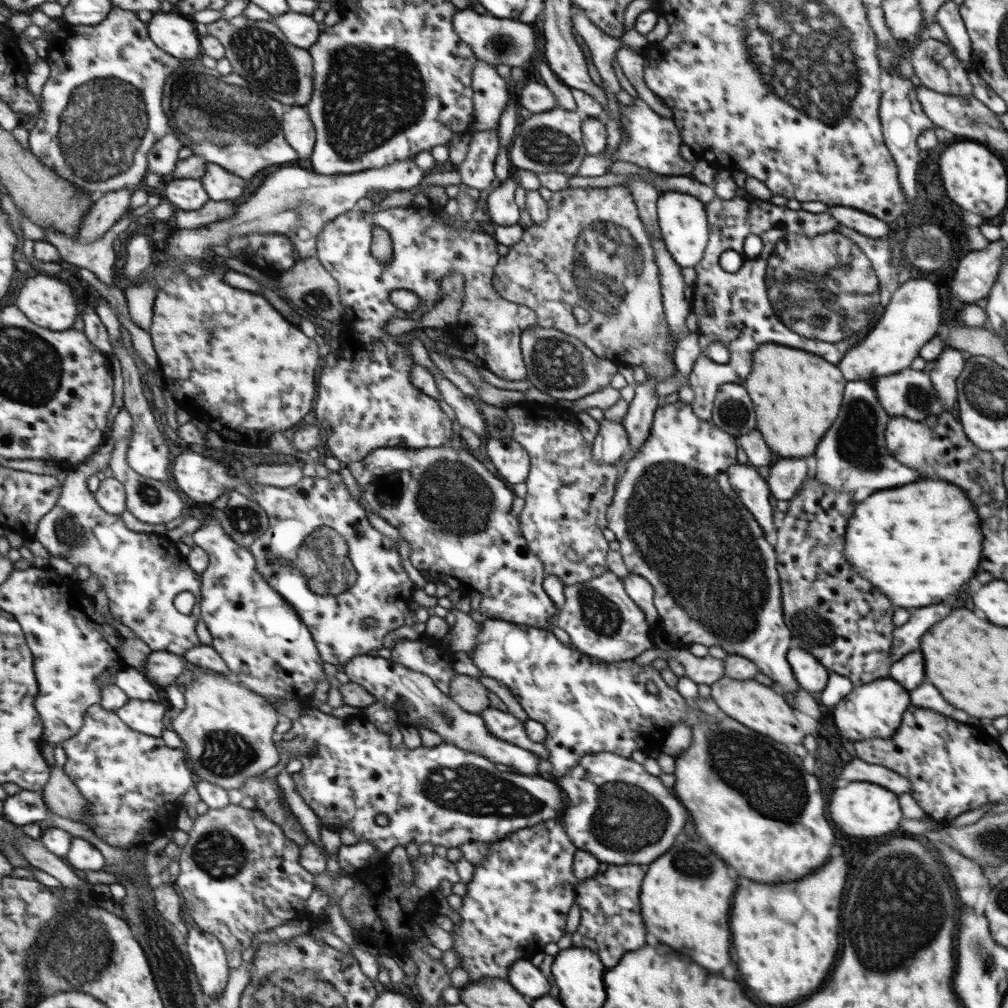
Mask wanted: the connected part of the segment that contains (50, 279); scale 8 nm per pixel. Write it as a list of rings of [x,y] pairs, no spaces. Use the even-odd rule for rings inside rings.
[[[44,272],[30,278],[20,292],[18,302],[15,302],[36,323],[43,328],[53,329],[55,332],[72,331],[77,328],[79,312],[79,299],[74,296],[72,286],[64,284],[58,276]]]

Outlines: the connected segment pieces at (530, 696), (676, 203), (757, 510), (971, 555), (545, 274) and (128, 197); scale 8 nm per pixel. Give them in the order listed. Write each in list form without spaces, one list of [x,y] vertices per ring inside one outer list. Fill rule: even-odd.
[[[486,619],[480,623],[481,630],[477,636],[477,646],[470,656],[472,662],[488,678],[495,678],[507,686],[512,696],[521,704],[530,719],[545,726],[548,732],[544,739],[548,747],[553,771],[550,777],[561,777],[580,763],[580,760],[593,753],[613,752],[628,756],[634,750],[652,755],[662,748],[670,729],[680,721],[686,721],[691,728],[698,723],[717,721],[717,716],[706,715],[692,708],[685,697],[672,686],[666,686],[660,678],[660,671],[651,664],[640,666],[633,660],[615,663],[594,663],[594,658],[580,649],[566,648],[548,628],[534,628],[505,620]]]
[[[661,193],[657,200],[657,219],[668,252],[681,268],[695,267],[704,256],[709,241],[705,202],[690,193]]]
[[[738,464],[729,468],[730,481],[737,495],[745,503],[758,524],[765,528],[766,534],[772,534],[772,504],[770,504],[770,491],[766,478],[756,472],[756,467],[751,464]]]
[[[920,480],[902,488],[876,492],[859,502],[850,525],[846,558],[856,572],[902,608],[922,608],[954,600],[960,586],[978,570],[982,530],[966,494],[942,480]]]
[[[616,185],[606,188],[572,188],[568,186],[559,192],[554,192],[552,198],[547,202],[548,218],[540,224],[534,223],[532,226],[524,228],[522,238],[509,247],[508,254],[501,256],[501,262],[496,266],[495,275],[492,278],[494,290],[510,302],[527,306],[538,316],[538,326],[544,329],[555,329],[559,332],[574,336],[580,340],[584,346],[590,348],[596,356],[610,360],[614,365],[620,367],[630,367],[635,365],[643,366],[647,375],[655,376],[656,380],[664,380],[670,375],[674,375],[677,370],[674,360],[672,346],[669,343],[669,321],[664,313],[664,297],[662,296],[662,283],[660,279],[660,268],[657,265],[657,253],[653,249],[653,243],[649,231],[645,228],[645,223],[641,220],[640,210],[633,199],[633,193],[628,187]],[[574,306],[587,306],[591,313],[590,320],[586,324],[579,324],[574,318],[572,310]]]
[[[126,188],[98,197],[98,202],[89,215],[86,215],[85,223],[82,223],[80,240],[92,243],[107,236],[131,210],[132,194],[134,190]]]

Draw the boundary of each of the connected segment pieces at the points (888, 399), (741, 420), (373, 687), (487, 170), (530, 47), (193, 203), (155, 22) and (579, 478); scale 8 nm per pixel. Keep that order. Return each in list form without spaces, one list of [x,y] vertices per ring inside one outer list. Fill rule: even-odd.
[[[908,368],[894,376],[884,376],[874,386],[880,405],[890,417],[905,416],[924,421],[928,416],[945,412],[942,398],[938,397],[931,376],[924,371]]]
[[[728,383],[718,389],[711,420],[735,437],[757,428],[754,404],[743,384]]]
[[[358,655],[346,665],[347,676],[373,693],[375,702],[387,702],[400,712],[408,714],[408,722],[416,728],[428,728],[437,732],[444,743],[457,745],[466,752],[489,757],[493,762],[511,766],[519,774],[538,775],[539,758],[529,750],[518,748],[509,742],[498,740],[488,729],[484,718],[480,715],[461,709],[457,701],[453,701],[443,693],[430,676],[416,672],[398,664],[397,661],[380,656]]]
[[[498,127],[492,131],[471,134],[471,145],[466,158],[458,165],[462,185],[478,191],[490,188],[494,175],[494,162],[498,156]]]
[[[474,8],[460,9],[453,16],[453,25],[458,36],[473,49],[477,60],[486,64],[498,66],[506,64],[514,70],[524,66],[536,50],[536,36],[530,23],[522,23],[505,18],[498,18],[492,14],[481,15]]]
[[[172,178],[167,185],[166,198],[180,209],[200,210],[212,199],[204,186],[203,179]]]
[[[181,12],[157,13],[149,22],[155,43],[184,62],[201,58],[203,44],[196,22]]]
[[[516,404],[507,406],[506,412],[513,422],[513,431],[511,437],[519,441],[529,453],[532,460],[532,470],[526,480],[527,495],[525,505],[520,513],[522,516],[522,532],[526,532],[526,540],[529,548],[538,556],[542,556],[546,574],[556,575],[564,585],[573,585],[576,583],[586,583],[590,579],[604,575],[608,570],[606,564],[606,552],[608,540],[604,540],[602,530],[606,528],[606,508],[612,502],[612,490],[616,484],[616,476],[620,476],[618,464],[600,465],[597,460],[592,460],[593,450],[584,442],[580,434],[580,426],[566,422],[565,419],[558,418],[549,420],[541,415],[535,416],[528,408]],[[570,546],[576,549],[577,554],[584,561],[574,563],[566,557],[566,551]]]

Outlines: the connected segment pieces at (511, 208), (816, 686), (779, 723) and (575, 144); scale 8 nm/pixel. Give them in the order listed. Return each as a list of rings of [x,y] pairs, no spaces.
[[[511,176],[490,192],[486,204],[492,222],[502,226],[512,226],[519,222],[521,208],[515,201],[517,186],[516,177]]]
[[[796,646],[790,649],[788,659],[801,688],[815,695],[825,689],[830,671],[822,666],[810,651],[802,650]]]
[[[724,676],[709,686],[712,697],[721,708],[721,714],[741,722],[756,732],[764,732],[766,736],[782,742],[782,744],[801,744],[804,740],[804,730],[798,724],[798,718],[794,716],[794,710],[786,704],[786,700],[776,694],[776,690],[770,690],[768,686],[762,686],[754,679],[734,680],[733,677]]]
[[[560,106],[532,114],[525,120],[521,119],[520,134],[514,139],[513,146],[508,148],[509,161],[517,169],[532,172],[562,172],[570,177],[572,158],[582,160],[588,154],[582,133],[584,119],[579,111],[563,109]]]

